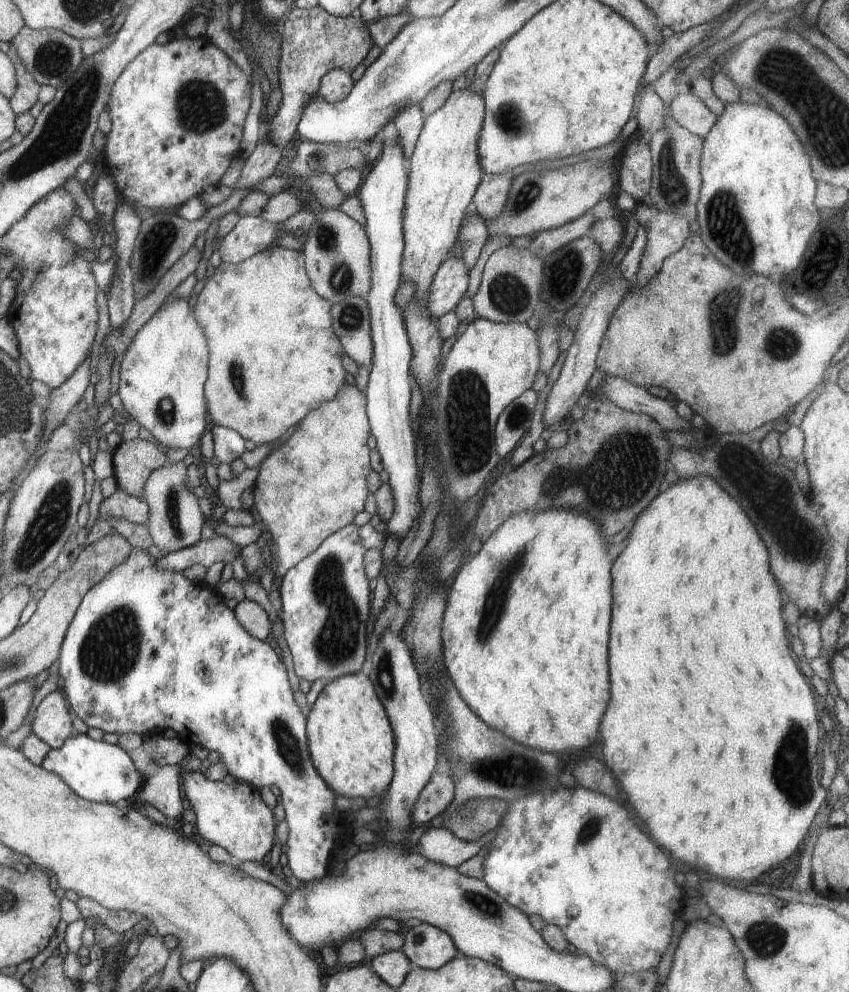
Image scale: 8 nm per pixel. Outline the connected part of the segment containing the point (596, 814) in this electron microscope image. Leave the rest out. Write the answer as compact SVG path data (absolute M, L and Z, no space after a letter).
M560 788L556 792L540 792L534 796L518 798L508 814L501 820L498 830L498 838L492 840L492 850L484 862L484 879L483 881L508 904L522 911L524 914L540 915L547 923L559 926L570 942L572 949L588 955L596 965L600 965L614 971L617 975L652 971L656 970L660 958L666 949L670 940L672 940L672 922L676 917L682 916L684 903L686 900L685 893L681 884L675 879L676 868L668 860L670 856L664 854L660 846L656 846L630 818L626 808L622 808L618 802L612 802L608 796L584 790L584 788Z

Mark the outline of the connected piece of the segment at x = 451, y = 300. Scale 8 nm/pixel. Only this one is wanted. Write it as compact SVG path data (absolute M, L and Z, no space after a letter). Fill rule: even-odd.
M452 255L440 265L430 285L425 309L431 317L440 318L451 311L466 296L469 268L463 256Z

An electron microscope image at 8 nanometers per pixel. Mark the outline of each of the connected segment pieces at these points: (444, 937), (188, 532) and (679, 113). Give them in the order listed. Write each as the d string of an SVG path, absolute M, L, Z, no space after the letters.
M417 922L406 926L403 928L403 937L404 944L401 949L404 951L404 954L411 962L425 969L437 969L444 966L444 964L454 959L454 956L459 951L447 932L426 922Z
M184 461L168 463L152 471L142 491L142 498L150 509L148 528L154 545L168 553L196 544L200 540L200 532L205 523L205 516L198 505L198 497L186 485L186 471Z
M682 89L671 102L669 114L682 128L704 138L716 124L714 114L692 91Z

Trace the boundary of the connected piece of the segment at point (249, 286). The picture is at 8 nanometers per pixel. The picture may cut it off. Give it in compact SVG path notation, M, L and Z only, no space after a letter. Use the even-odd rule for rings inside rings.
M270 247L238 264L222 262L220 266L216 267L214 275L209 278L204 288L202 288L202 291L198 295L198 300L196 300L196 305L193 307L195 317L203 328L209 346L210 366L208 366L209 371L205 382L205 397L211 425L220 425L234 429L246 440L252 440L252 442L255 442L257 445L264 443L275 444L281 439L284 439L293 428L296 428L299 422L309 412L322 406L322 403L330 402L335 397L338 389L346 384L347 373L342 362L342 356L343 353L345 354L345 350L333 329L333 316L331 315L332 305L333 303L323 299L314 288L312 288L305 267L304 255L302 252L294 249Z

